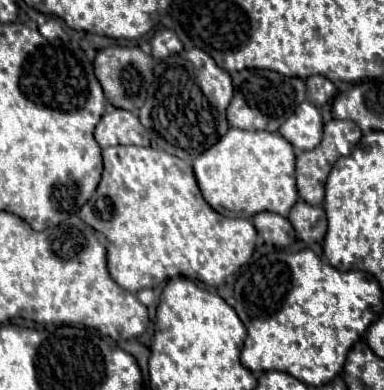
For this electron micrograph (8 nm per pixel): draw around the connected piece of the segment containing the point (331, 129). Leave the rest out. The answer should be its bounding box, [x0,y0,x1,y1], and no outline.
[295,120,363,206]

